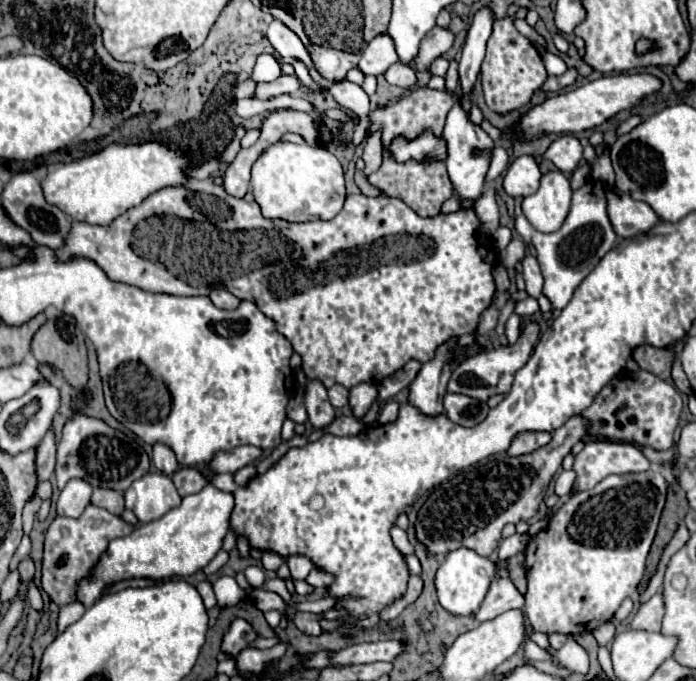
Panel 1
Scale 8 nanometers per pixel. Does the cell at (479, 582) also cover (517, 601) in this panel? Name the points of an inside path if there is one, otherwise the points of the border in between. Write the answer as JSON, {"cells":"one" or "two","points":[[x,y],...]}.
{"cells":"two","points":[[474,615],[481,607],[490,585],[494,577],[496,577],[496,563]]}

